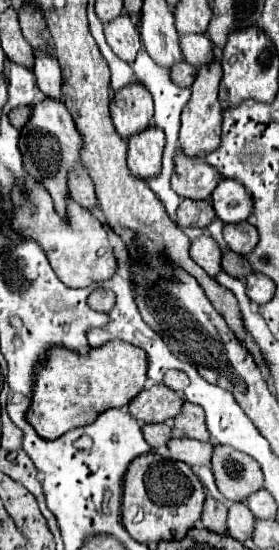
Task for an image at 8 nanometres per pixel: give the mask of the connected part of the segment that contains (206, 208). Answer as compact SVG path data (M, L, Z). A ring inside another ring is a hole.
M182 200L176 210L176 224L178 226L196 226L206 228L216 218L214 208L206 200Z

